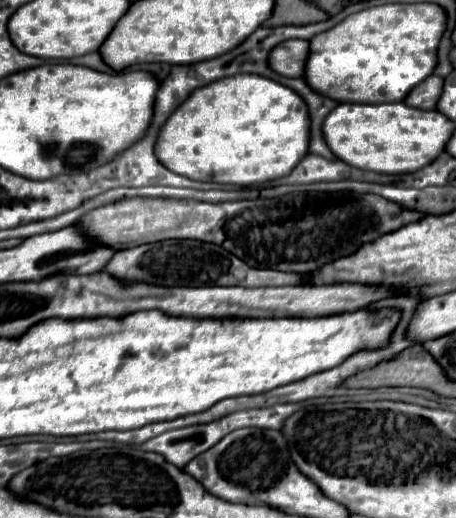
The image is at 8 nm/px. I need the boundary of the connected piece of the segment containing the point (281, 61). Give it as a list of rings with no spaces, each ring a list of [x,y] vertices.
[[[289,39],[271,51],[269,65],[283,77],[303,77],[307,57],[309,57],[309,41]]]

